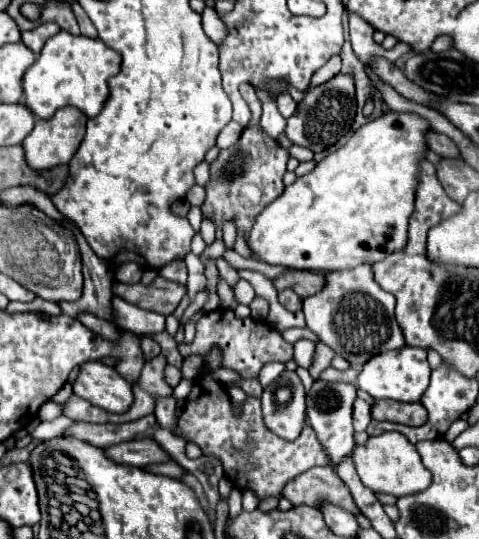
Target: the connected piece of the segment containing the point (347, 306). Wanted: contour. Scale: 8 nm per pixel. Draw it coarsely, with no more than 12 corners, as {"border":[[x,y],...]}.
{"border":[[370,264],[326,274],[306,326],[352,366],[404,346]]}

